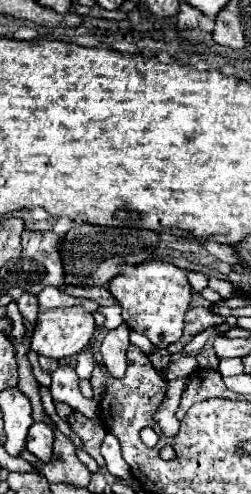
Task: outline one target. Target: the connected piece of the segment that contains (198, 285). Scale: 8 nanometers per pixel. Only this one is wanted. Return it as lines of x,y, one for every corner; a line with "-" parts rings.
187,271
187,279
193,287
193,293
201,293
207,287
207,277
203,273
195,273
195,271

